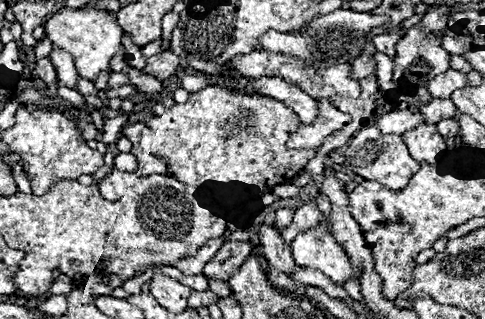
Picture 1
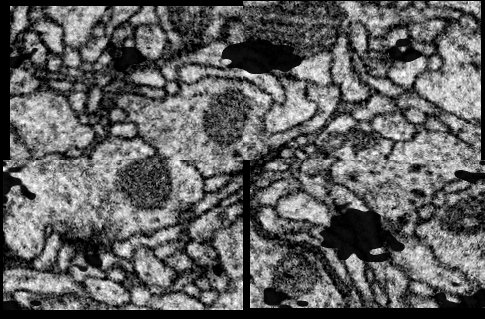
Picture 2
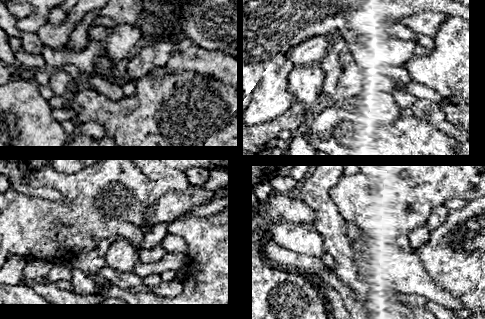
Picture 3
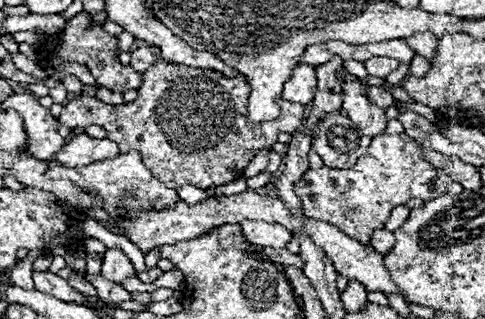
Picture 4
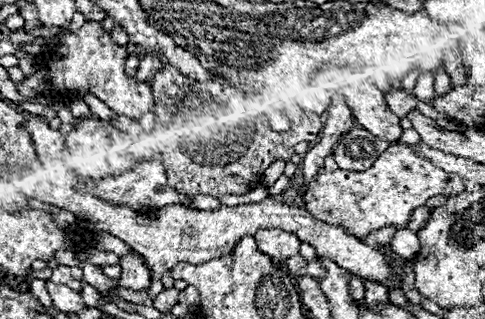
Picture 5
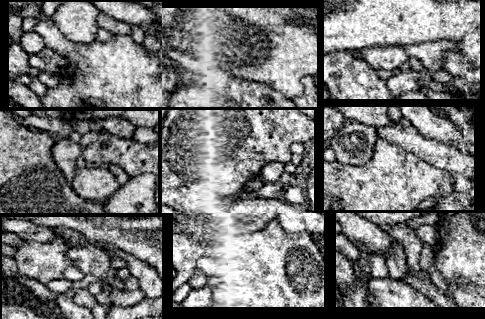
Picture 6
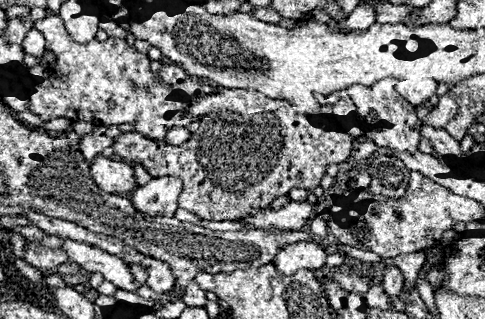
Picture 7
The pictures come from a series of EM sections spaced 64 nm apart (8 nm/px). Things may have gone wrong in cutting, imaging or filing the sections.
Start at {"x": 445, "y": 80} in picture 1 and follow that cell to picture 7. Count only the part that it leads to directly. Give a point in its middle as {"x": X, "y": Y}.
{"x": 417, "y": 89}

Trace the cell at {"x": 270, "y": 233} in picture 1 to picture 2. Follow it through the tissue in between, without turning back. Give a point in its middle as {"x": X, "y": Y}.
{"x": 270, "y": 222}

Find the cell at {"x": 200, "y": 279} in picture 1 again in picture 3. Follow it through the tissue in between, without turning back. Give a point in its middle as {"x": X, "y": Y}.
{"x": 158, "y": 253}

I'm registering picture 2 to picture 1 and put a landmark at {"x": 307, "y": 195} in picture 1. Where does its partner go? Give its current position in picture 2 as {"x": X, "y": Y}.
{"x": 292, "y": 168}

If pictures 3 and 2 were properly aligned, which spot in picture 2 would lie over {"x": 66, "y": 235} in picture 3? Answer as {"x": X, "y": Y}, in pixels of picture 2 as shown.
{"x": 98, "y": 210}

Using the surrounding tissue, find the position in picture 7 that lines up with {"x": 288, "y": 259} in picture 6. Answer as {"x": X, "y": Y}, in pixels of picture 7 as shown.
{"x": 290, "y": 297}

